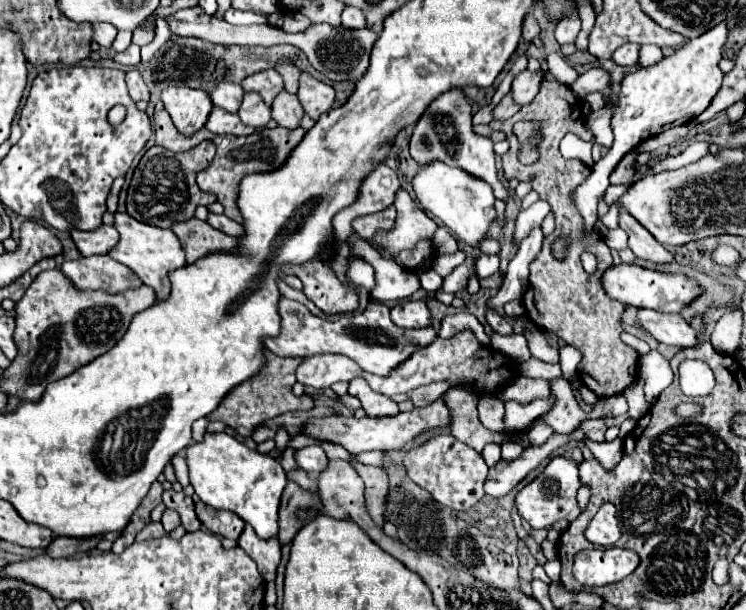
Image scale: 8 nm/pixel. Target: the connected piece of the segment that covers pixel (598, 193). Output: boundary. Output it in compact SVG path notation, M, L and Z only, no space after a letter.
M722 22L714 28L710 28L706 34L688 40L682 48L678 48L672 56L662 58L658 64L650 68L638 68L636 72L630 72L624 76L620 84L620 100L618 106L612 108L612 132L614 132L614 144L608 150L608 154L598 160L590 172L590 176L572 192L572 200L582 214L584 220L588 220L588 228L594 228L596 222L596 206L598 200L604 196L606 188L610 186L608 178L610 172L616 168L616 164L622 160L626 152L630 152L634 146L638 146L642 140L656 136L662 130L668 130L672 126L682 126L696 118L700 112L704 112L718 92L722 84L722 70L718 62L722 60L722 46L728 40L728 24Z

